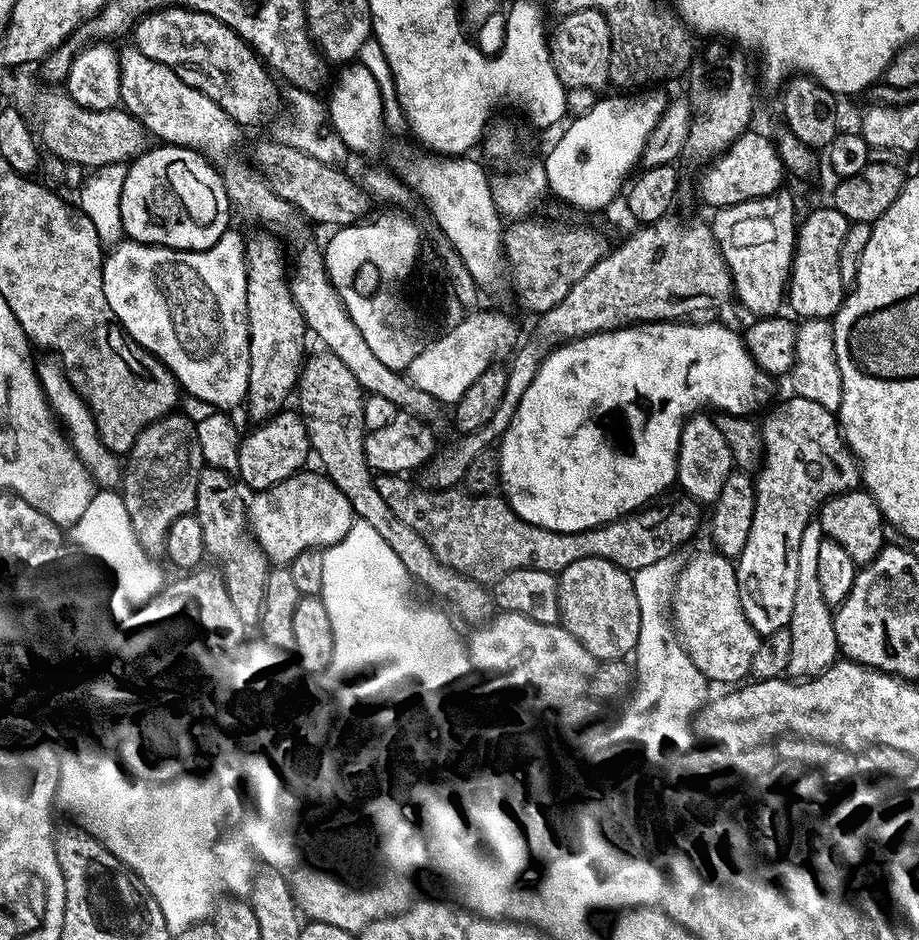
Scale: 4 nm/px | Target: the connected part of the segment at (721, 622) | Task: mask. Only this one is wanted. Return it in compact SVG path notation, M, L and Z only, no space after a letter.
M715 550L707 551L690 557L677 571L670 619L687 659L702 670L705 678L713 685L736 686L749 679L750 661L758 650L761 636L750 626L746 610L742 610L735 563Z

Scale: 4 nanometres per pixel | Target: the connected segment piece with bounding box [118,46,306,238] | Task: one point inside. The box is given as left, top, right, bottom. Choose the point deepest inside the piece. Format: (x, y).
(176, 113)

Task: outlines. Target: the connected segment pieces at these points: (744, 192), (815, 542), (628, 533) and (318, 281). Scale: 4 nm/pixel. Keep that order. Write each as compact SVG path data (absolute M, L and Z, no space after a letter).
M757 130L743 132L739 138L707 165L704 177L700 180L700 196L709 204L709 209L734 206L754 198L769 196L781 191L783 180L786 180L785 168L778 150L771 139L768 140Z
M814 518L802 530L802 542L798 546L798 583L794 585L794 610L790 614L791 649L787 675L792 678L818 676L835 664L840 647L834 634L833 609L822 598L822 585L818 583L818 546L826 539L819 519Z
M404 474L377 475L374 483L378 494L382 494L382 502L386 502L406 526L411 526L430 550L434 550L438 562L485 586L519 568L558 574L566 570L570 562L578 562L578 558L606 558L606 562L614 562L614 566L635 574L646 566L654 566L654 562L671 557L676 544L690 539L702 528L701 505L683 494L677 495L677 500L653 503L596 528L559 532L526 522L517 516L503 495L473 494L460 486L429 490L419 488L408 479L412 478Z
M308 240L301 246L296 258L296 269L291 269L288 288L292 292L292 300L302 310L304 327L309 333L312 332L321 340L323 347L329 352L333 352L347 367L354 378L358 378L360 387L365 393L390 398L394 406L401 412L408 412L411 416L429 418L438 409L438 401L426 390L418 390L401 373L395 372L390 366L382 366L378 362L370 346L366 346L366 338L362 338L358 326L350 318L338 290L332 285L331 278L328 277L328 267L324 264L324 253L321 245L316 245L314 241Z

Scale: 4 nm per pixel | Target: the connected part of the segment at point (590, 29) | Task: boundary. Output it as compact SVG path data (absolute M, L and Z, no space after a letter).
M574 10L560 16L558 22L555 30L551 31L549 48L551 61L554 62L554 68L564 87L588 87L595 90L609 87L612 35L604 15L598 10Z

